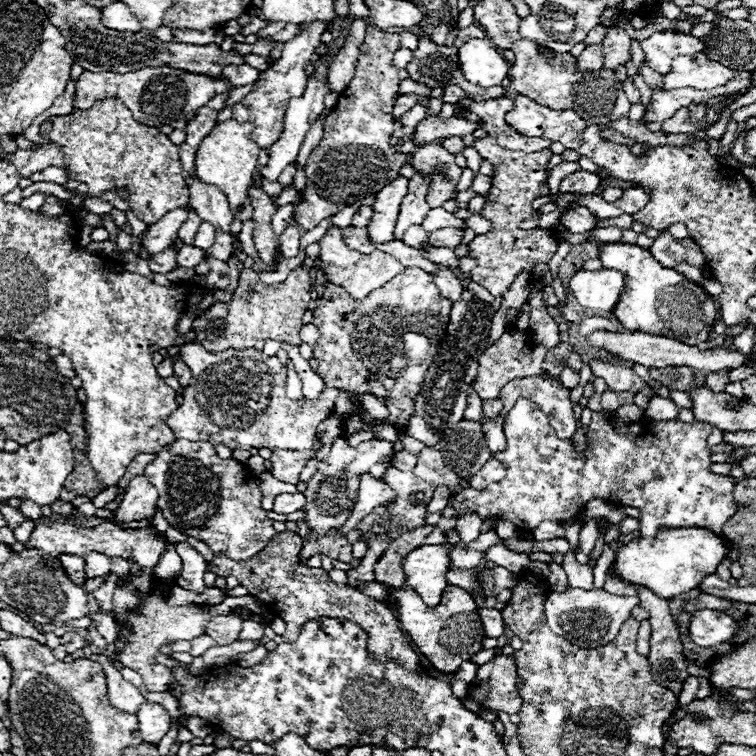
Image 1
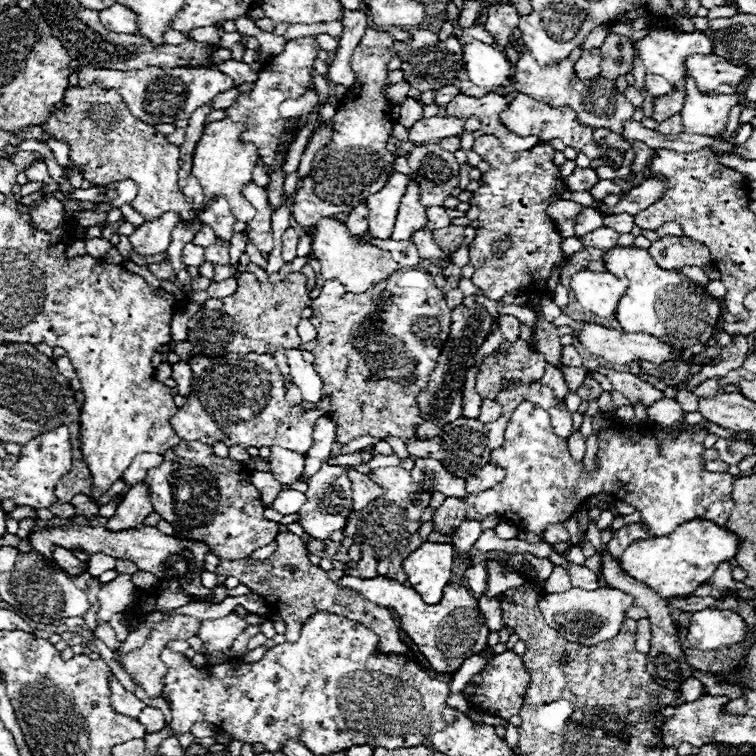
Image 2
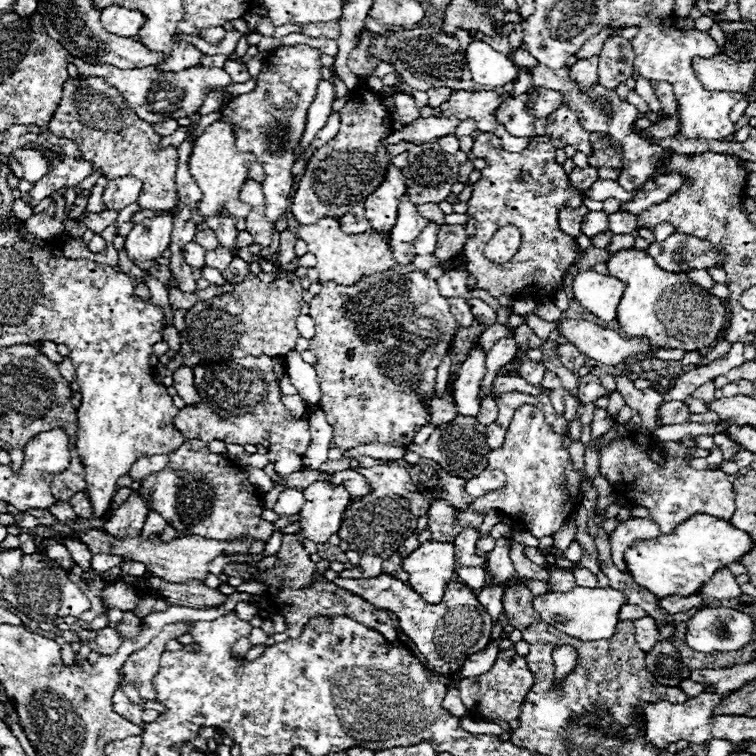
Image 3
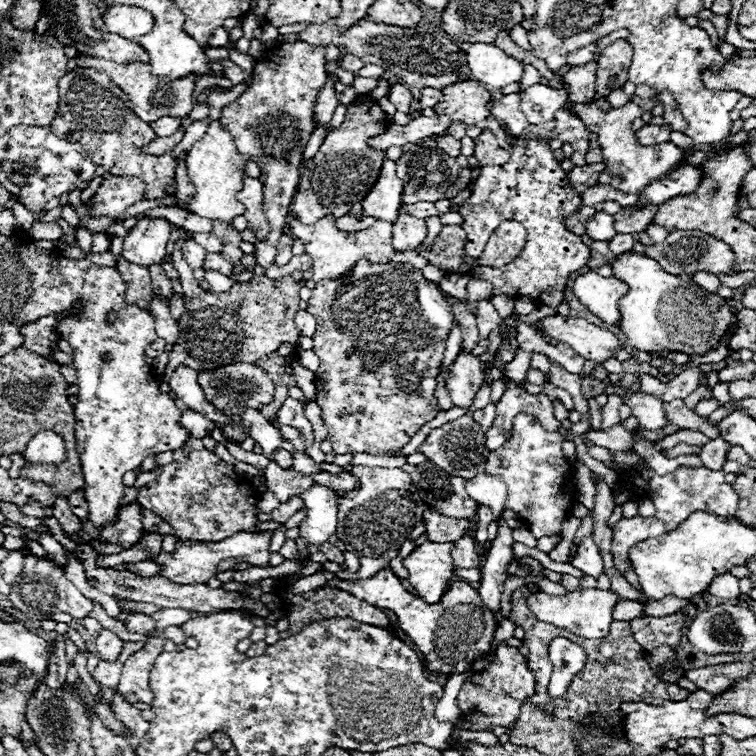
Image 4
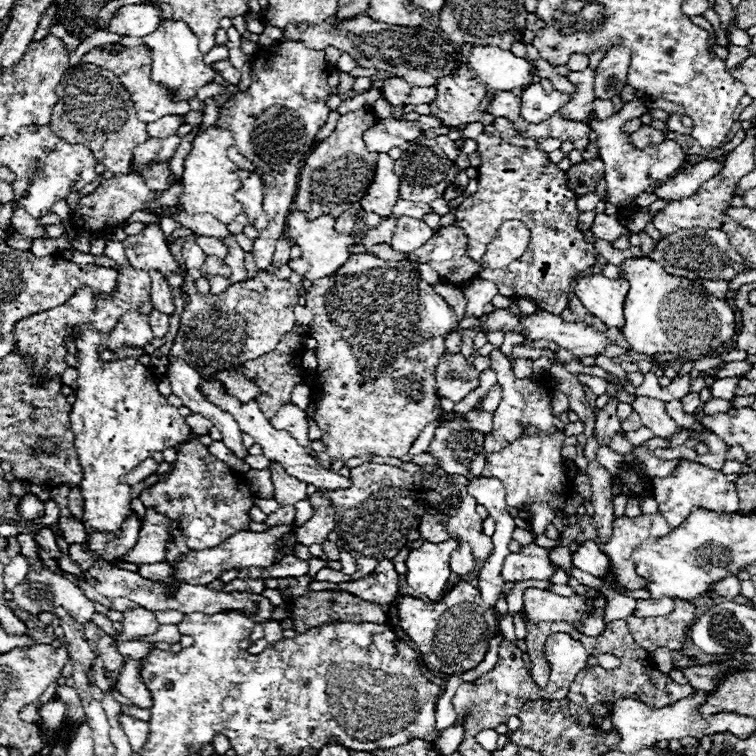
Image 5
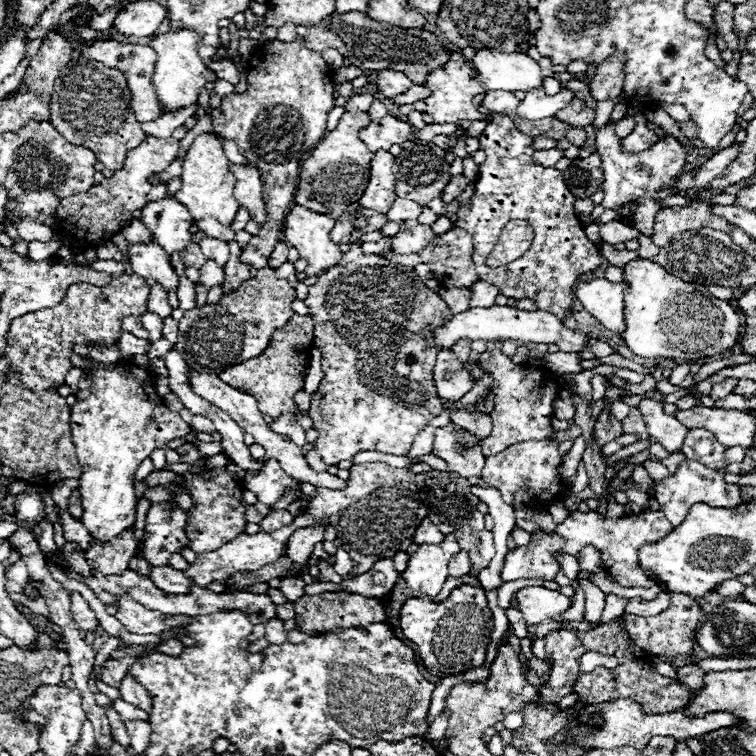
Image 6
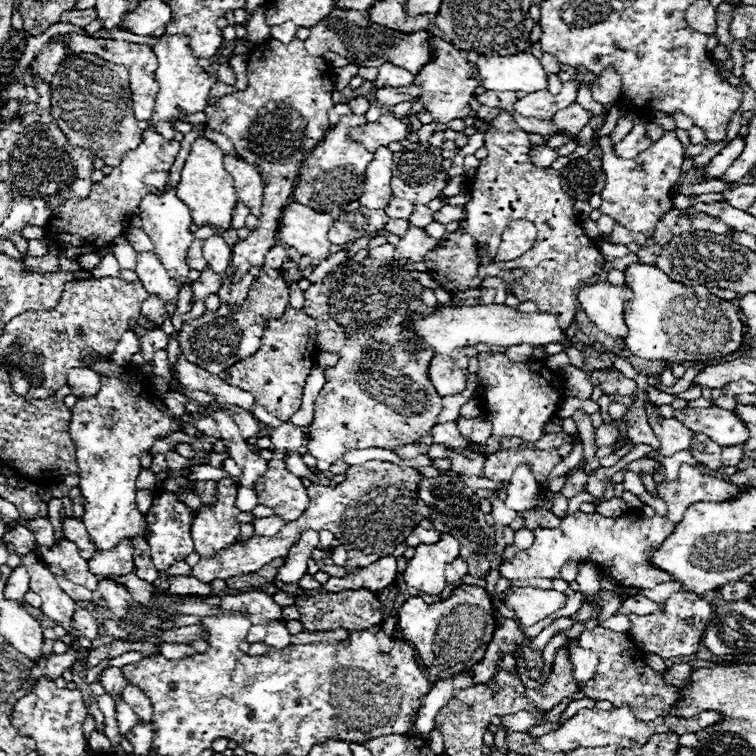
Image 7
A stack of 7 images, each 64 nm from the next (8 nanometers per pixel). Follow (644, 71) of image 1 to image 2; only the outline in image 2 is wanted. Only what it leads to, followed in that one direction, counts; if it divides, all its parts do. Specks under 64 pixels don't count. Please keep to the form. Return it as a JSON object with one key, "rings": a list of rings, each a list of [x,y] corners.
{"rings":[[[646,74],[646,86],[648,86],[648,92],[656,98],[666,96],[666,94],[672,92],[672,84],[668,80],[656,76],[656,74]]]}

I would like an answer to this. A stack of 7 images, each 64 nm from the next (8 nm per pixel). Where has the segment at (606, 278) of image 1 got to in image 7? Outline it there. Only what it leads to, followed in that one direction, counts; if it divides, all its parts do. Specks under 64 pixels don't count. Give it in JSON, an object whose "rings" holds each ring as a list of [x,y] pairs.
{"rings":[[[608,282],[586,286],[578,292],[578,302],[594,326],[612,336],[626,338],[628,326],[624,322],[624,302],[630,298],[626,286],[614,286]]]}

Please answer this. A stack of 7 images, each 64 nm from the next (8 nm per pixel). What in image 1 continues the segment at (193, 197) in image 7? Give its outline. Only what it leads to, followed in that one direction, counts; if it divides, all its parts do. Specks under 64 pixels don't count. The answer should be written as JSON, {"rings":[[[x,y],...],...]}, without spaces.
{"rings":[[[226,120],[226,122],[218,122],[212,132],[200,142],[198,146],[198,154],[196,154],[196,178],[200,182],[206,182],[206,184],[212,184],[212,186],[218,186],[228,202],[230,202],[230,210],[234,214],[236,220],[244,222],[244,220],[250,220],[254,216],[254,210],[252,210],[252,204],[248,200],[248,188],[252,186],[252,176],[256,172],[256,160],[258,160],[258,144],[252,142],[248,138],[248,134],[254,130],[252,124],[240,124],[236,120]]]}

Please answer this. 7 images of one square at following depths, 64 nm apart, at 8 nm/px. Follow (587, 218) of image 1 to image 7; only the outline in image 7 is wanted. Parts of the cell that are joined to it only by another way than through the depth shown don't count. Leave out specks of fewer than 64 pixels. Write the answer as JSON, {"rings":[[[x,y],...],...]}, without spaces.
{"rings":[[[614,224],[614,232],[612,232],[612,236],[610,238],[606,238],[608,242],[612,242],[612,244],[624,244],[624,246],[628,246],[628,244],[638,244],[638,246],[646,246],[646,236],[644,234],[636,234],[636,232],[630,232],[630,230],[626,230],[624,226],[618,226],[618,224]]]}

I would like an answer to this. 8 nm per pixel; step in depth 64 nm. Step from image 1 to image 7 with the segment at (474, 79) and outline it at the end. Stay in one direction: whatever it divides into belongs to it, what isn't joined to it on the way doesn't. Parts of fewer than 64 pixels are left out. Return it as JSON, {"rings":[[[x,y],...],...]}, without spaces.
{"rings":[[[532,54],[514,56],[480,56],[476,62],[480,84],[486,90],[522,90],[526,94],[546,90],[548,74]]]}

